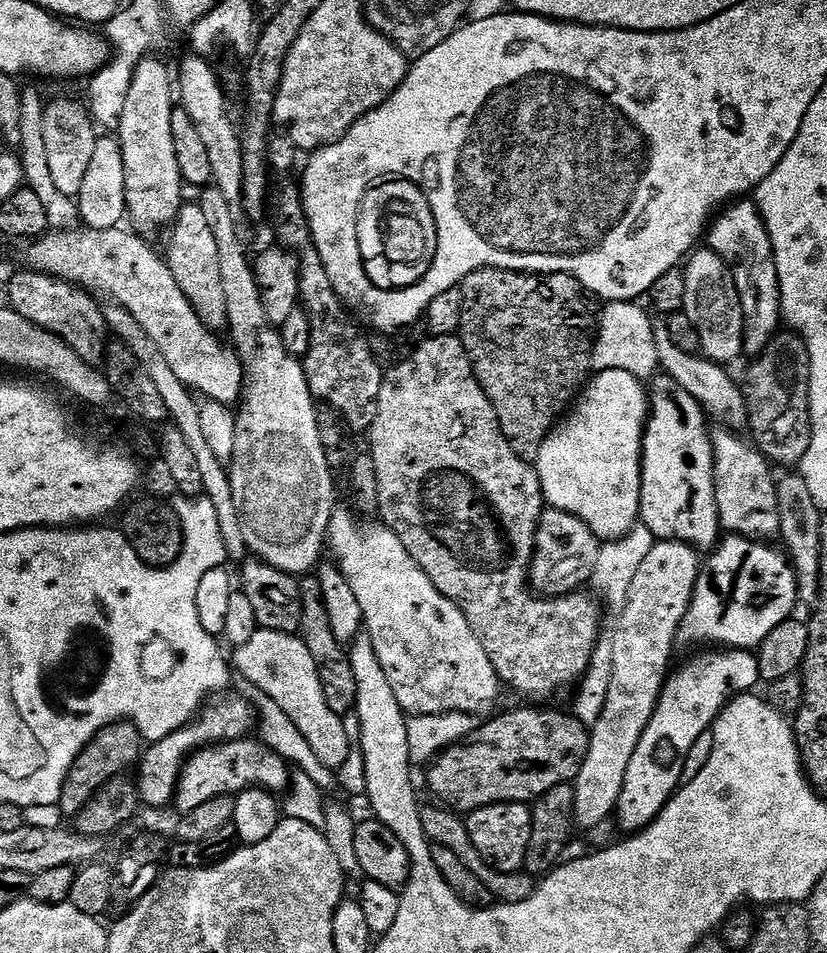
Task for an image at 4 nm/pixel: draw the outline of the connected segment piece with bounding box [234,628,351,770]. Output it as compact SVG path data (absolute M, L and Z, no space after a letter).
M260 628L254 634L254 638L250 638L250 642L235 649L234 655L236 655L236 660L234 656L235 671L237 668L243 679L249 680L251 684L258 686L258 690L262 690L264 694L274 698L274 702L278 702L278 706L282 706L282 710L286 710L290 722L294 722L294 726L298 726L298 730L302 730L302 738L306 738L306 742L310 742L310 750L314 750L314 754L318 754L318 759L322 764L327 768L338 770L350 754L351 744L347 740L346 726L342 717L334 714L334 710L330 710L330 706L326 706L326 697L322 695L322 682L318 678L318 666L299 635Z

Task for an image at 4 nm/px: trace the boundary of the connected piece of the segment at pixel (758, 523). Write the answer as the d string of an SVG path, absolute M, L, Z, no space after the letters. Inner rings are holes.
M716 426L710 435L714 458L714 498L718 502L721 529L728 534L751 536L760 542L772 538L768 536L779 537L776 476L768 457L747 439L744 441L739 431Z

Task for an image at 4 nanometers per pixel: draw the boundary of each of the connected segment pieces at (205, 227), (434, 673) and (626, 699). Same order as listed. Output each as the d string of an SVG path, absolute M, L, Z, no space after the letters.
M185 203L167 229L167 234L168 268L174 274L182 294L186 294L190 306L194 306L198 318L202 318L207 328L227 329L228 315L226 314L226 297L222 290L222 273L218 263L218 245L214 242L214 234L202 215L199 203Z
M337 507L332 513L326 544L330 552L332 548L337 556L334 560L336 567L358 597L364 615L363 631L370 638L374 654L378 654L378 662L382 662L382 670L386 670L390 690L394 690L394 698L398 698L405 713L417 716L439 716L441 712L477 714L487 704L494 703L502 689L502 681L496 675L486 650L482 650L482 642L478 642L474 630L470 630L470 622L466 622L458 606L447 600L436 589L434 582L426 578L418 562L414 562L406 546L402 546L398 534L388 529L387 524L363 524L360 521L363 519L355 511L343 507Z
M661 540L642 558L642 566L638 566L638 574L634 574L634 582L630 582L630 594L626 594L624 607L619 609L620 621L616 629L610 633L614 650L614 670L610 682L610 694L602 697L604 704L600 708L600 717L596 725L591 725L588 737L588 753L578 770L574 787L574 824L577 829L596 828L607 816L616 811L616 803L622 794L622 786L626 778L626 766L630 766L630 758L634 758L634 750L638 750L638 742L654 714L656 704L660 700L660 691L670 675L668 663L672 660L672 648L677 645L676 634L688 607L692 604L692 595L696 579L700 577L702 560L697 549L683 544L680 540Z

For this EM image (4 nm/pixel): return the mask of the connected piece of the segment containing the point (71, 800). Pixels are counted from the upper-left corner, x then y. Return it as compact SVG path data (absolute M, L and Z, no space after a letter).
M131 720L107 724L82 750L82 754L78 754L74 766L70 766L70 774L66 774L66 782L62 786L59 811L64 811L68 818L77 816L82 806L86 806L86 802L90 802L90 798L110 782L110 778L125 775L129 771L127 768L135 769L141 755L142 737Z

